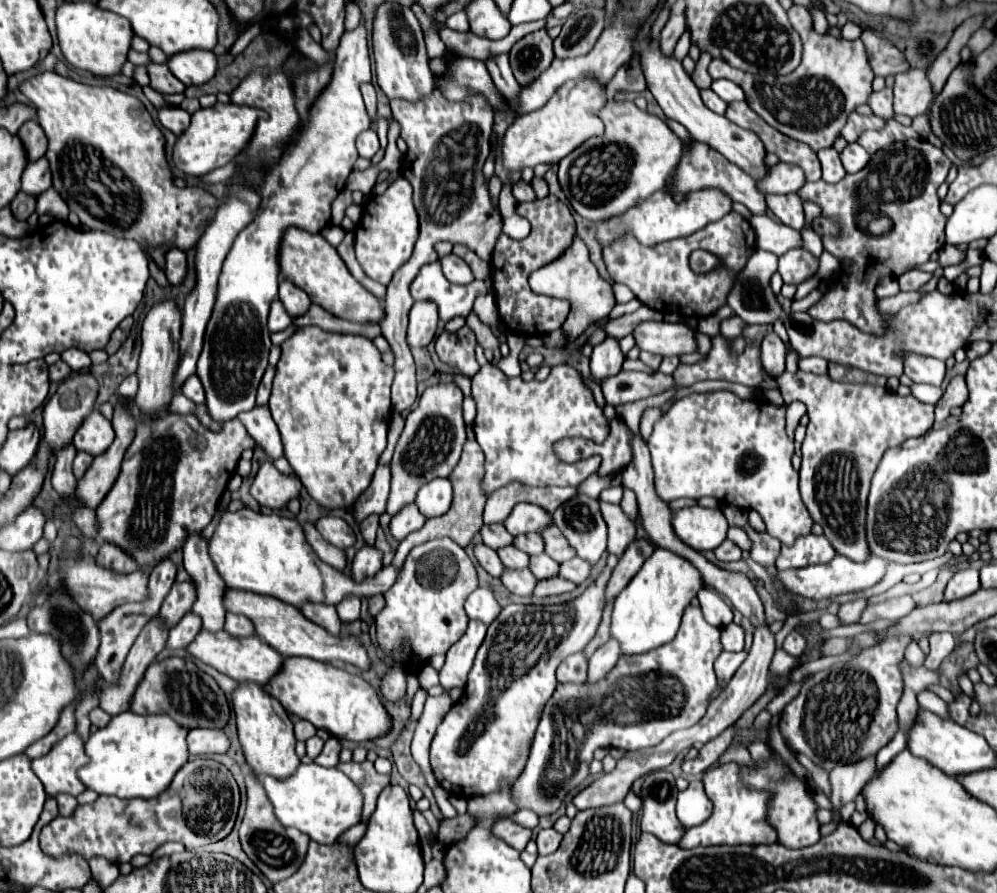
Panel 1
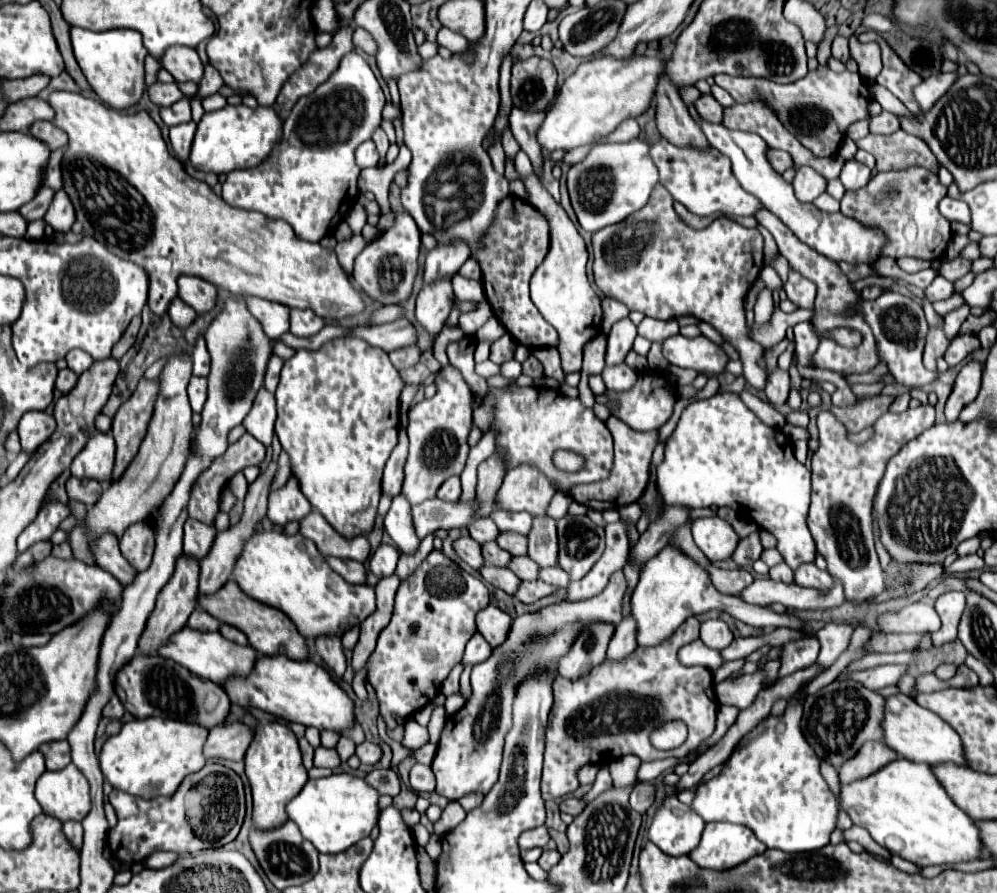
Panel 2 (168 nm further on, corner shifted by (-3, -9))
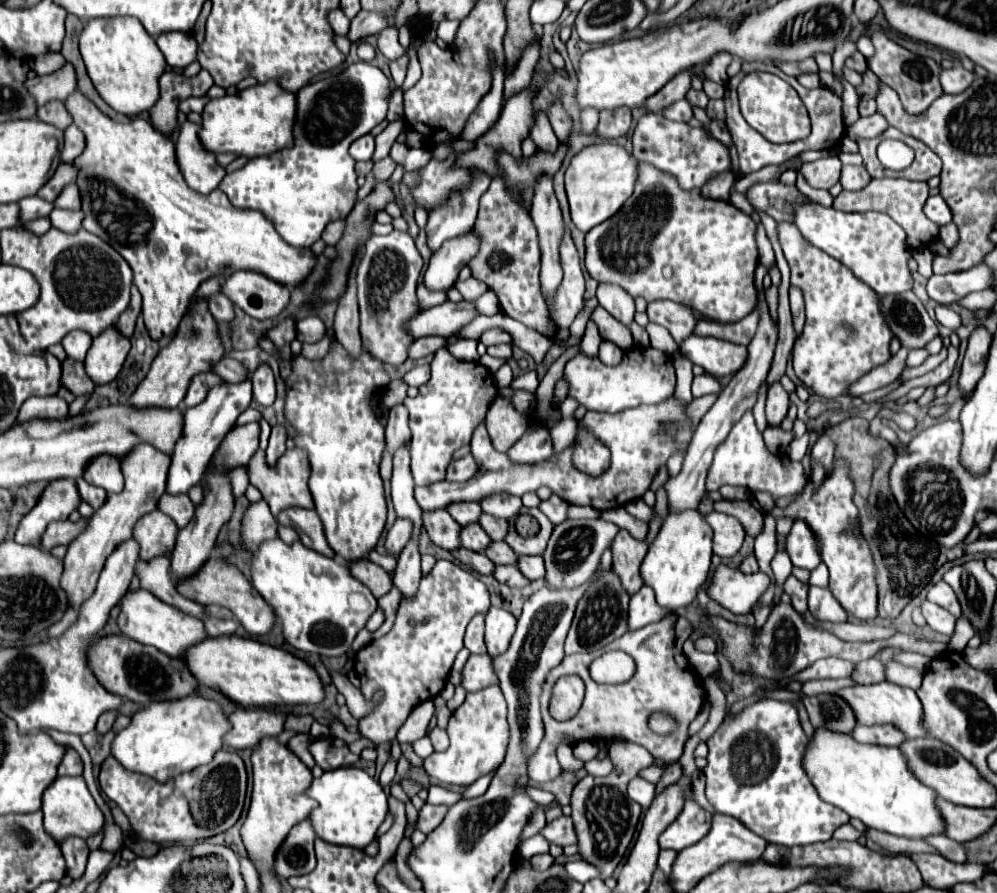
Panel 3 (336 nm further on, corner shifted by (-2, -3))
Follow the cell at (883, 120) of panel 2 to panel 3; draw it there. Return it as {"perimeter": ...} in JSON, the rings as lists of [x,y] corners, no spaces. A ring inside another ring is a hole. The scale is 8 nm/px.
{"perimeter":[[[872,114],[868,118],[860,118],[858,122],[854,122],[852,126],[846,128],[846,136],[850,140],[860,140],[860,138],[876,138],[880,136],[884,130],[888,128],[884,116],[880,114]]]}

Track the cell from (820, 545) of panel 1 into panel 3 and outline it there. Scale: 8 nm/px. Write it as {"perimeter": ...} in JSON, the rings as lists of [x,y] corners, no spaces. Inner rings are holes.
{"perimeter":[[[810,586],[810,594],[808,594],[808,606],[812,616],[818,622],[846,622],[846,610],[838,604],[838,600],[834,600],[834,596],[830,594],[828,588],[816,588]]]}

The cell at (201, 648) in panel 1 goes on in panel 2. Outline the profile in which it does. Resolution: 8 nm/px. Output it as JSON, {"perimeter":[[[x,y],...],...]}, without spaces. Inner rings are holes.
{"perimeter":[[[187,626],[181,628],[177,634],[173,634],[169,644],[159,648],[157,654],[175,660],[177,664],[181,664],[187,670],[191,670],[193,674],[197,674],[199,678],[207,678],[221,686],[225,684],[225,680],[229,676],[245,678],[247,674],[251,674],[251,670],[255,668],[255,662],[259,658],[257,650],[253,650],[251,646],[239,646],[235,642],[229,642],[219,632],[199,632],[199,630],[191,630]]]}

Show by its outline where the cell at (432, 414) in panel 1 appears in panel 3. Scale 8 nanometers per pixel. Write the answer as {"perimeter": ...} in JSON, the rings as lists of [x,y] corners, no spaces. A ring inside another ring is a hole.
{"perimeter":[[[446,348],[438,350],[432,360],[432,378],[418,388],[416,398],[406,398],[412,430],[412,476],[418,486],[428,486],[446,478],[452,452],[470,444],[474,428],[484,416],[498,392],[494,376],[480,362],[456,360]]]}

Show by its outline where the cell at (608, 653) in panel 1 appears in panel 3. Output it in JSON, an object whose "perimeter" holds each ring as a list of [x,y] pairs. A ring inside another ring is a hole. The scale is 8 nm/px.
{"perimeter":[[[642,586],[630,600],[630,612],[628,612],[628,628],[638,630],[650,622],[662,620],[666,616],[666,608],[658,608],[658,602],[654,600],[654,590]]]}

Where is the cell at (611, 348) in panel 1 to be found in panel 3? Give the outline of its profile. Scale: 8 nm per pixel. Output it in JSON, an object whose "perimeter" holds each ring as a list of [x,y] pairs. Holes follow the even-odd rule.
{"perimeter":[[[598,284],[596,298],[602,308],[606,308],[616,320],[622,324],[630,324],[634,320],[634,298],[624,288],[618,288],[616,284]]]}

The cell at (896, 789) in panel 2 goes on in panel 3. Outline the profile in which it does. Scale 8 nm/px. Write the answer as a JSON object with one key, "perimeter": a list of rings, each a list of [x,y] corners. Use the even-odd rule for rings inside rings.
{"perimeter":[[[818,728],[808,740],[802,764],[824,802],[844,810],[850,818],[862,820],[868,828],[918,840],[928,834],[942,834],[944,830],[942,816],[934,806],[936,792],[912,776],[898,748],[858,744],[852,736]]]}

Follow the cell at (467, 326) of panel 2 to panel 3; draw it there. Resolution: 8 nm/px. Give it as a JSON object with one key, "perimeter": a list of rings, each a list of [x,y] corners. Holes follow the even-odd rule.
{"perimeter":[[[488,290],[484,296],[480,296],[478,300],[474,300],[476,308],[484,314],[484,316],[492,316],[500,312],[500,304],[498,304],[498,296],[494,290]]]}

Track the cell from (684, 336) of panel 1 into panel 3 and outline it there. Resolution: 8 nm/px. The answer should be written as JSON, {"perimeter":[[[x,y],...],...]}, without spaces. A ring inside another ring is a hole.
{"perimeter":[[[692,334],[680,346],[680,352],[692,360],[692,364],[702,366],[708,374],[720,378],[738,372],[746,362],[746,348],[728,340],[702,338]]]}

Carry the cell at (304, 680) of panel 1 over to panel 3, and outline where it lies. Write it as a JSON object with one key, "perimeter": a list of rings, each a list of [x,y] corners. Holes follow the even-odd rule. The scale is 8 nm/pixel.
{"perimeter":[[[218,636],[204,640],[204,644],[194,644],[194,648],[190,648],[190,656],[186,656],[186,666],[194,672],[194,678],[202,686],[220,690],[244,708],[318,704],[324,698],[322,682],[312,666],[286,650],[250,638]]]}

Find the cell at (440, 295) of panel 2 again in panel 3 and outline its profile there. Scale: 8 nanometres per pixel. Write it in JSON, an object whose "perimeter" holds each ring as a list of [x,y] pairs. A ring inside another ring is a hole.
{"perimeter":[[[472,228],[470,232],[466,232],[466,236],[456,236],[454,240],[446,240],[446,244],[442,244],[442,248],[438,248],[438,252],[432,254],[428,270],[424,274],[424,282],[430,290],[450,290],[454,286],[454,280],[458,278],[458,272],[476,256],[478,252],[478,232]]]}

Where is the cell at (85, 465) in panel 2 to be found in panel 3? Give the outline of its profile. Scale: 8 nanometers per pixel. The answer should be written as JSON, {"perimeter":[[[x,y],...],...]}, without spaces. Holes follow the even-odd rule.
{"perimeter":[[[100,456],[100,458],[92,460],[88,466],[90,468],[86,468],[86,472],[84,472],[86,482],[104,488],[108,494],[122,492],[124,476],[122,476],[122,470],[120,470],[120,462],[116,458]]]}

